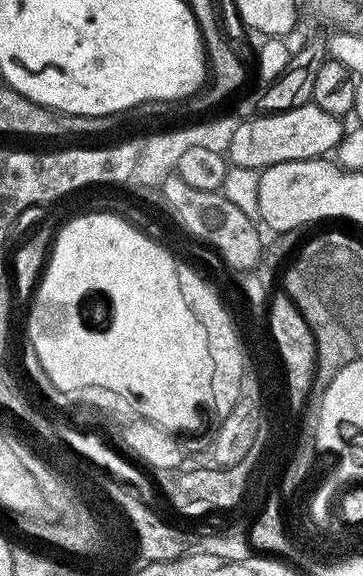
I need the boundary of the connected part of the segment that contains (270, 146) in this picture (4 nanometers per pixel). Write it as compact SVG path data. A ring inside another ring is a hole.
M311 103L294 105L284 112L256 115L253 121L241 120L238 131L234 132L234 137L230 140L226 157L233 166L257 171L287 161L320 159L331 154L340 144L346 133L345 127L340 125L343 125L341 118L322 111Z

